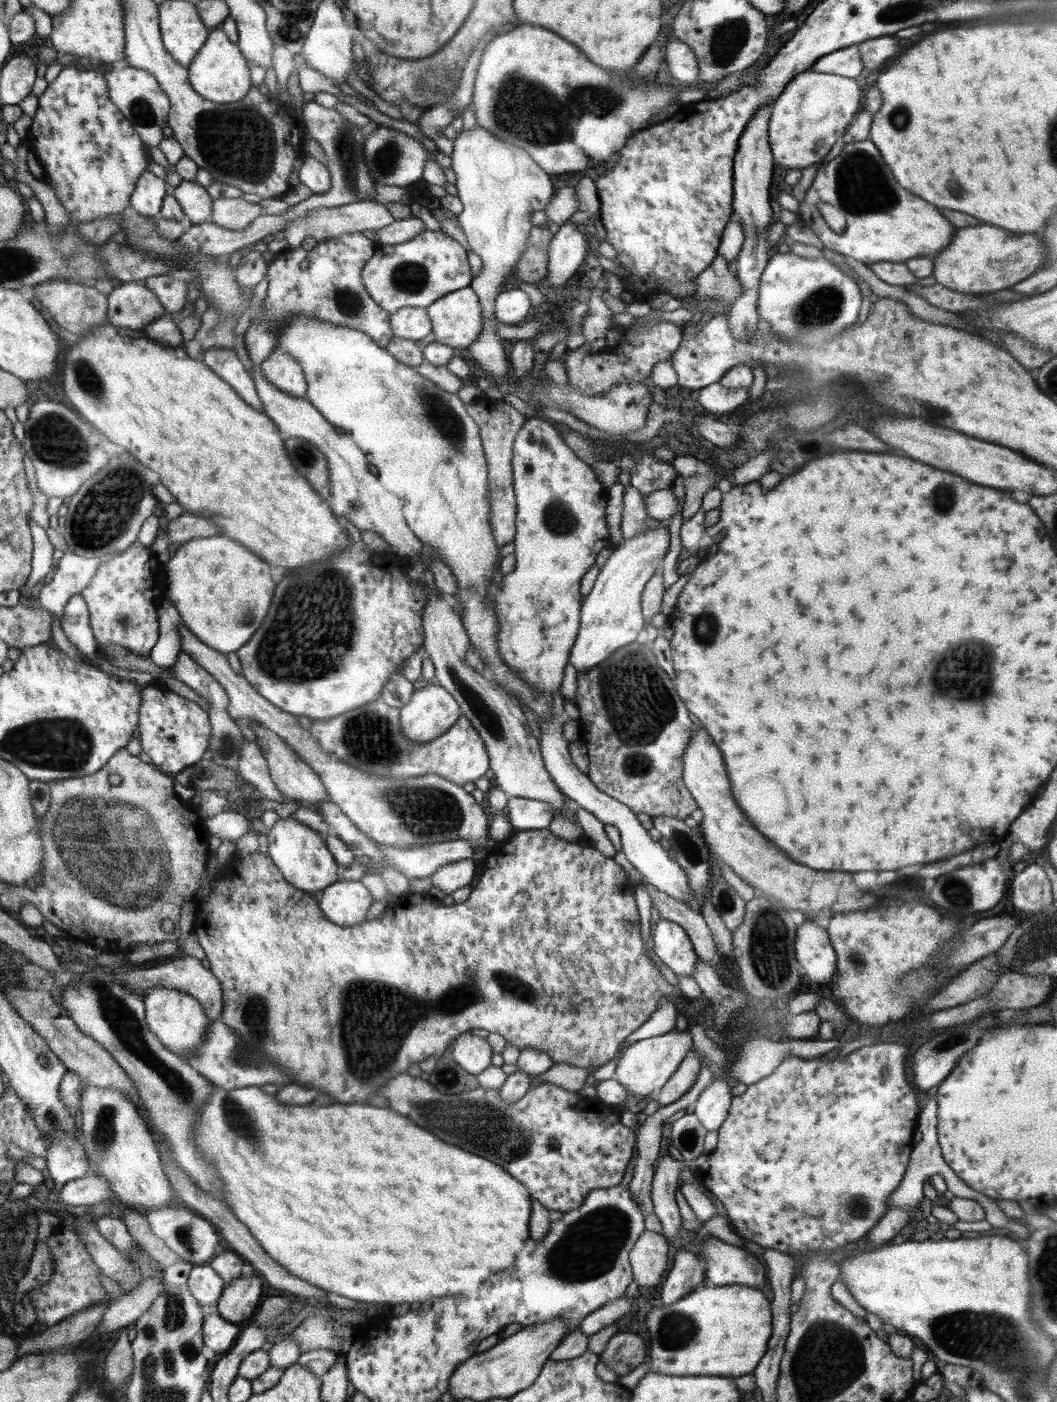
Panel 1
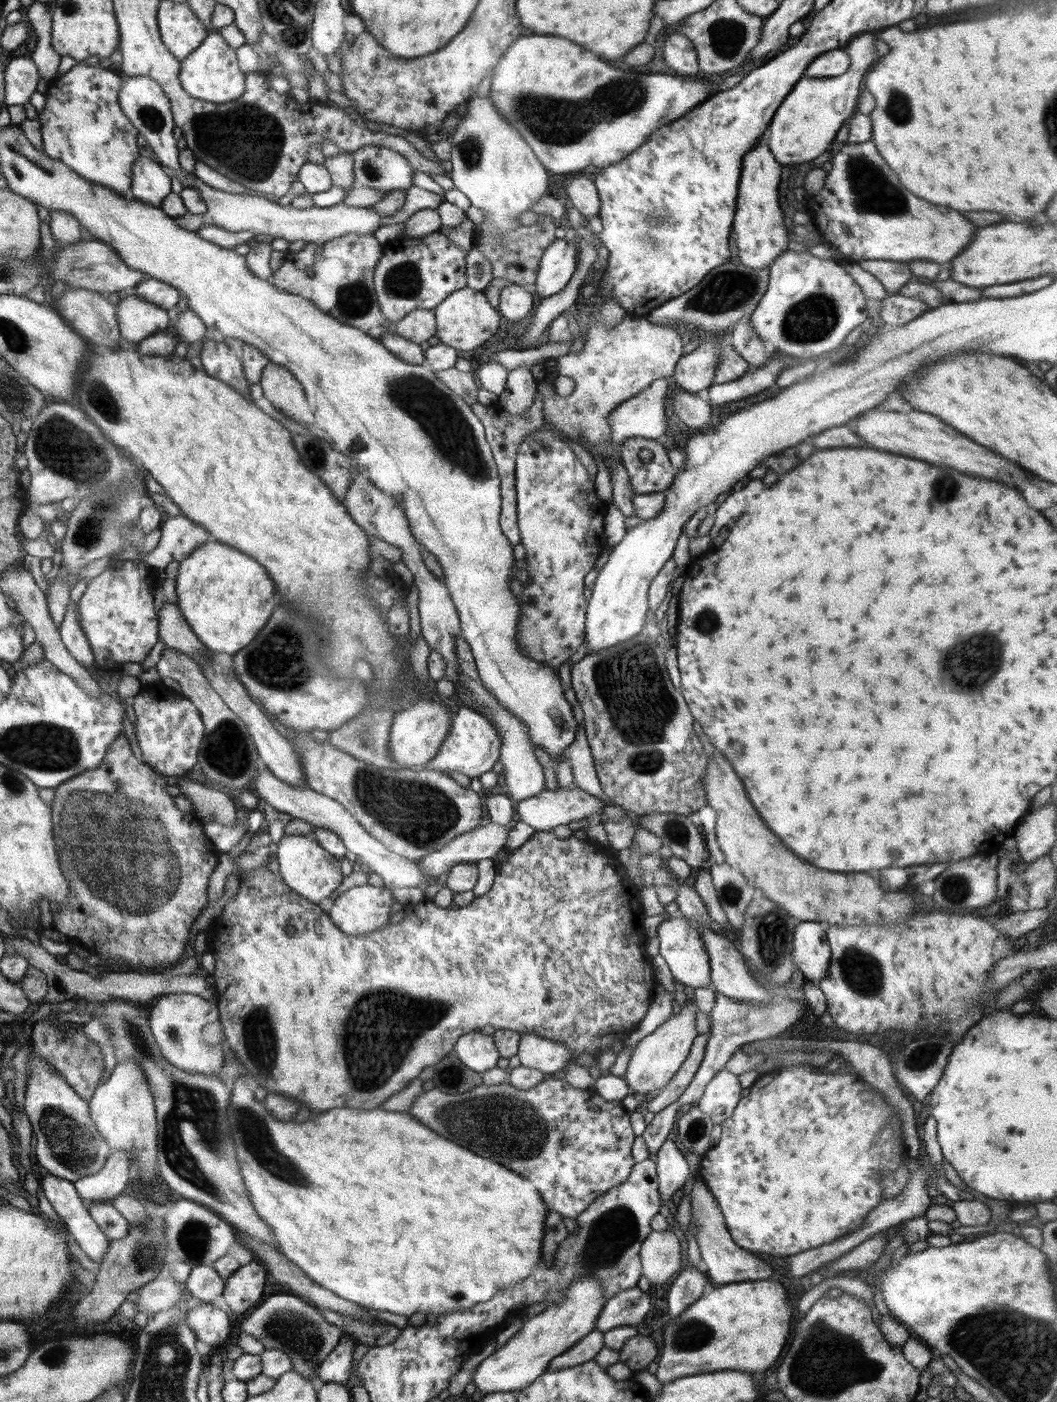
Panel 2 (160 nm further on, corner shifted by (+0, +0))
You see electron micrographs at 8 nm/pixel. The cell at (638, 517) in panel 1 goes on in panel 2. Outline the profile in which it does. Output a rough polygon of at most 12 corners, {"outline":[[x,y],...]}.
{"outline":[[590,315],[577,354],[557,358],[569,396],[544,391],[546,423],[609,459],[612,502],[634,516],[609,416],[672,379],[682,330]]}

